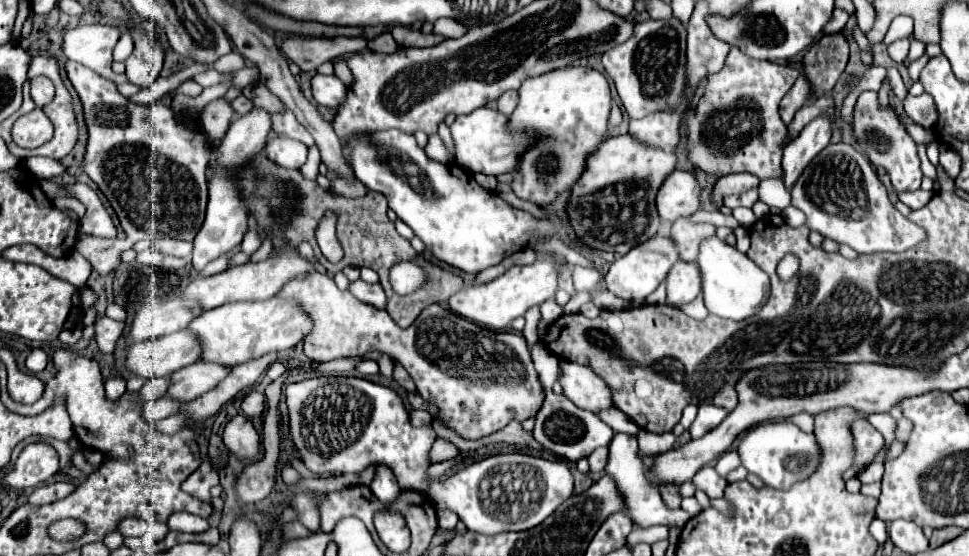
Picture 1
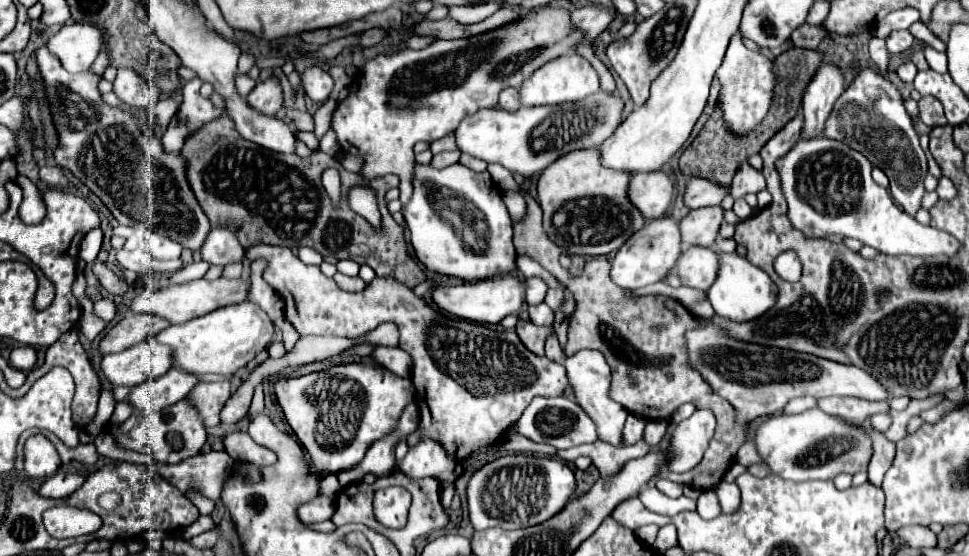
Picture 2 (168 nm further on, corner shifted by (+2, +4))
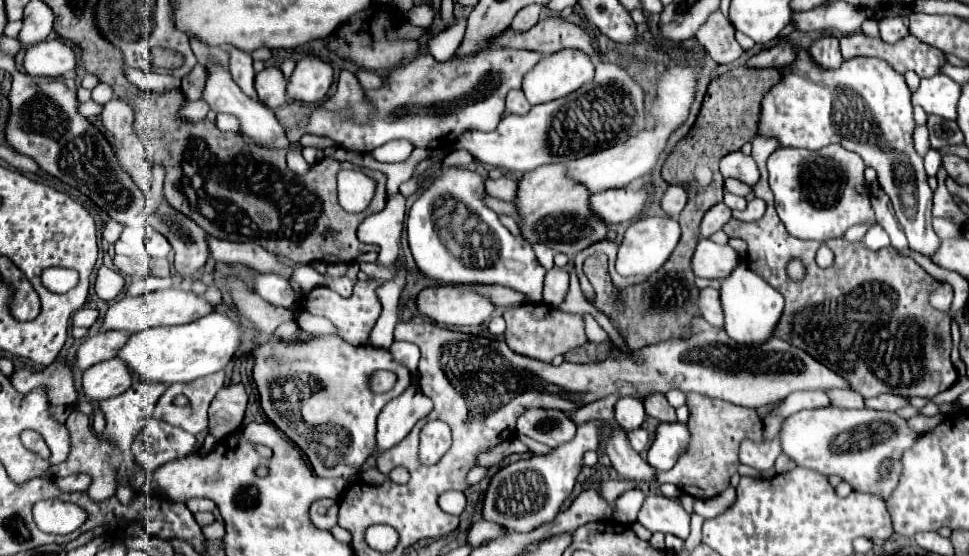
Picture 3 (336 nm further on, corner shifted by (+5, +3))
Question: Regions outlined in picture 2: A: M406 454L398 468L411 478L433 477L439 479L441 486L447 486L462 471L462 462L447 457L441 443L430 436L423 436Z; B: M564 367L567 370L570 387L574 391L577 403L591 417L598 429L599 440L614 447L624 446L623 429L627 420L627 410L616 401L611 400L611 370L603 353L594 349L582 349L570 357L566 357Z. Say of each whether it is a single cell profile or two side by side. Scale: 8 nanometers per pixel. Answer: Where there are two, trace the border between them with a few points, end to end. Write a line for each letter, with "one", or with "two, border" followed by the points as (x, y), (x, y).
A: one
B: one

